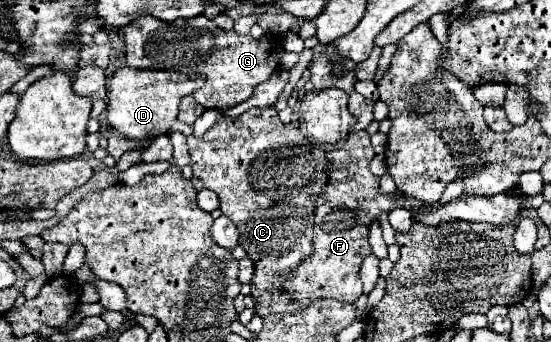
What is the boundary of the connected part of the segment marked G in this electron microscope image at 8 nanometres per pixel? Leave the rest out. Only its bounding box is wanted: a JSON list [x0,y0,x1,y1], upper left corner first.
[124,16,282,108]

